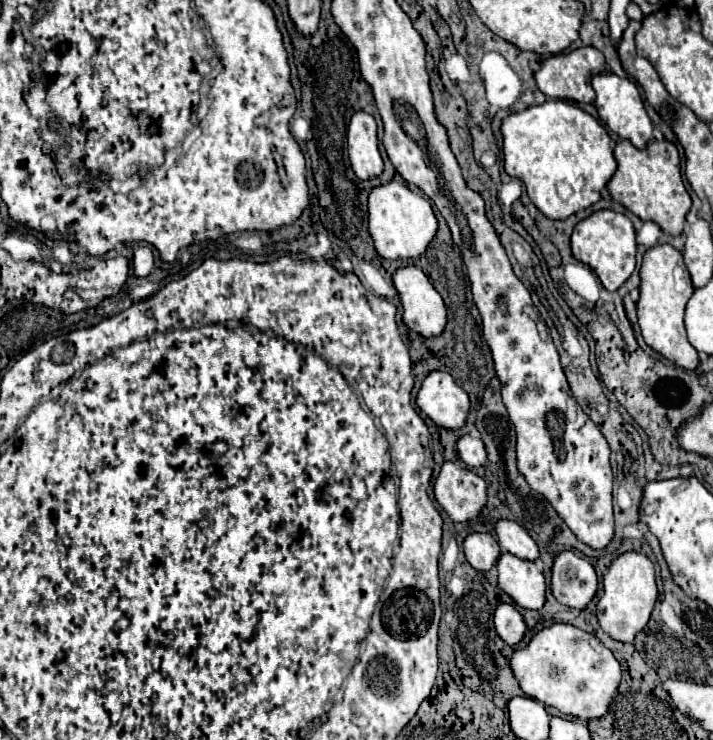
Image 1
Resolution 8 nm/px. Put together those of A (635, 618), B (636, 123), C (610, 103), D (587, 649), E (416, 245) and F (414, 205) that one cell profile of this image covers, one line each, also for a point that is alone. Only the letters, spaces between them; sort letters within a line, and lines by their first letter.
A
B C
D
E F

